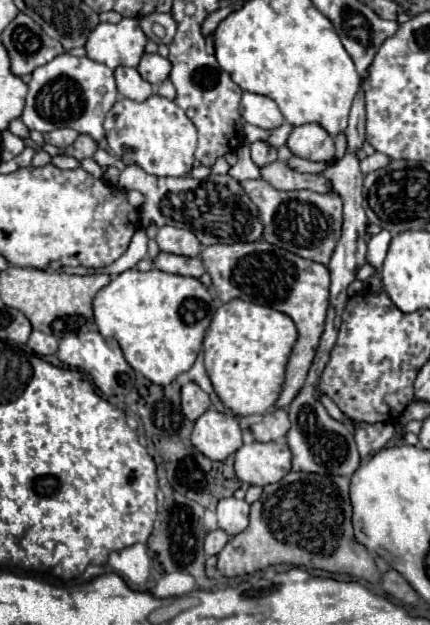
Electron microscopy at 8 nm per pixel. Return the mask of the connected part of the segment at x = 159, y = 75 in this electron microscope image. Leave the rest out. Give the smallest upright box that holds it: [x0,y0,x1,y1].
[138,54,170,86]

